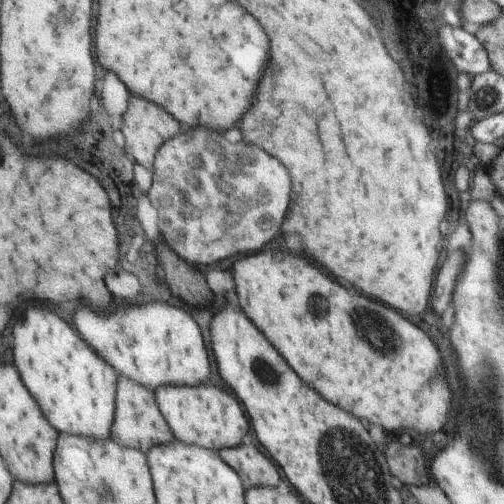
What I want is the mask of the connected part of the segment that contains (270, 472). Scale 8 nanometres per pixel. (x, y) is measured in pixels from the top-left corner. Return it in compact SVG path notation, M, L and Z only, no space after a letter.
M254 444L226 448L219 454L230 468L234 468L245 483L245 488L276 488L282 485L278 466L271 458L260 452Z

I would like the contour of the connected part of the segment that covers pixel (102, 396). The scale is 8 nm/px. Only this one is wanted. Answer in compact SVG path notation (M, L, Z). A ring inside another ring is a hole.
M28 306L24 318L14 324L14 364L22 368L26 388L30 388L30 392L42 400L42 414L58 434L66 432L86 440L106 440L111 437L116 412L116 372L86 340L78 336L78 332L66 320L62 320L48 306Z

